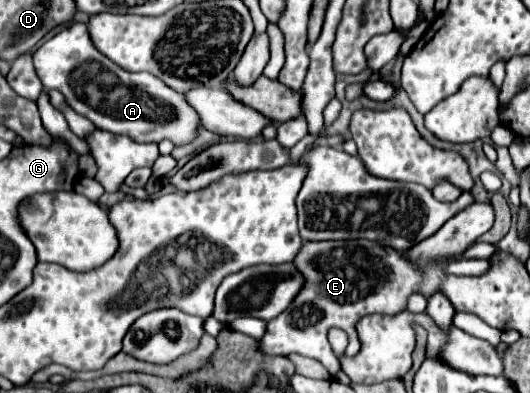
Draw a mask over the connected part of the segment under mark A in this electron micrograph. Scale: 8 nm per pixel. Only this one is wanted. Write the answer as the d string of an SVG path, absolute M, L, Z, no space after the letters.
M74 22L42 44L34 52L34 68L46 90L54 88L62 92L68 106L88 118L96 128L126 134L138 142L160 142L168 138L174 144L186 144L196 138L198 118L190 104L182 100L182 94L148 72L126 72L102 56L94 44L90 44L86 24Z

